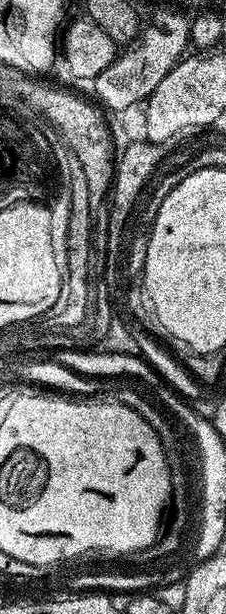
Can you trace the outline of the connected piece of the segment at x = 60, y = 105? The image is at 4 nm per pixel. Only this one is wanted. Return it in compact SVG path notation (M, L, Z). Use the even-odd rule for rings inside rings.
M31 76L22 80L22 96L29 105L41 109L50 117L56 126L56 133L62 136L61 143L76 154L80 167L84 169L84 179L88 182L88 206L90 207L90 222L96 235L105 237L109 226L108 197L110 190L110 156L116 151L112 124L106 121L107 113L93 99L85 100L66 88L57 88L54 84L45 84L45 79Z

